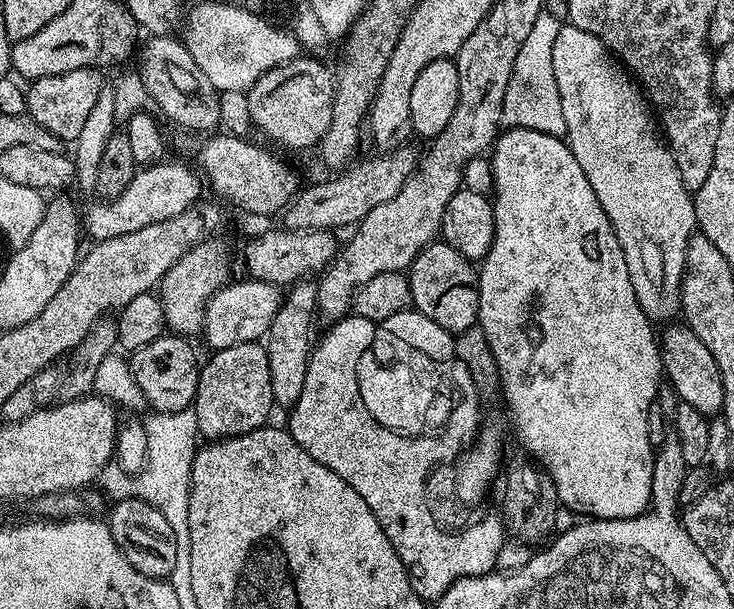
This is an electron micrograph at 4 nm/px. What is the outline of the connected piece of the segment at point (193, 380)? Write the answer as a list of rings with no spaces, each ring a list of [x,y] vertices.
[[[179,334],[159,336],[150,346],[142,346],[131,353],[132,373],[142,386],[142,394],[146,394],[149,405],[158,412],[177,412],[183,408],[193,407],[198,390],[201,361],[196,361],[196,352],[189,341]]]

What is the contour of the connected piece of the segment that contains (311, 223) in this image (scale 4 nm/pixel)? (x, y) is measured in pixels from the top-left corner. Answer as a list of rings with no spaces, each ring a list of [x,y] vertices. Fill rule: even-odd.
[[[396,148],[385,156],[376,156],[366,164],[357,163],[343,174],[333,175],[336,176],[333,180],[324,180],[321,184],[310,185],[309,188],[308,185],[301,187],[282,213],[283,227],[313,232],[319,228],[337,230],[343,224],[355,226],[362,218],[366,218],[366,214],[370,214],[370,210],[374,210],[374,206],[390,202],[390,198],[394,198],[394,194],[402,190],[406,178],[414,171],[417,163],[417,153],[412,153],[408,148]]]

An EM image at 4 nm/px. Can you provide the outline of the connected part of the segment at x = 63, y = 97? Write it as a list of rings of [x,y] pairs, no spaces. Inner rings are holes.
[[[83,68],[82,70],[66,70],[66,74],[50,74],[27,85],[28,111],[38,126],[42,126],[50,134],[54,134],[61,142],[74,142],[78,134],[82,134],[82,126],[90,110],[94,110],[94,102],[98,102],[98,94],[106,87],[105,73],[99,68]]]

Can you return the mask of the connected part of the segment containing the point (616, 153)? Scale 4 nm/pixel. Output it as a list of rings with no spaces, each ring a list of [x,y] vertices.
[[[565,23],[554,38],[551,53],[554,82],[558,82],[560,91],[558,116],[564,119],[564,128],[568,131],[568,149],[578,158],[578,166],[582,166],[582,174],[586,174],[590,190],[594,190],[602,210],[606,210],[606,218],[610,218],[626,258],[626,270],[630,270],[634,294],[649,320],[659,322],[679,317],[688,243],[698,228],[696,205],[693,193],[682,182],[682,174],[678,174],[678,162],[674,162],[672,149],[662,139],[653,109],[639,83],[594,34]]]

